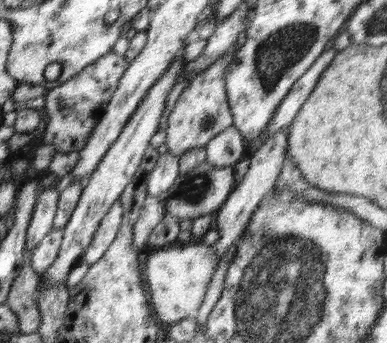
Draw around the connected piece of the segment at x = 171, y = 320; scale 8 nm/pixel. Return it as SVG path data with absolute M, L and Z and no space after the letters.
M177 243L149 251L149 255L144 271L154 314L169 325L174 325L188 316L195 316L217 268L216 252L204 243Z

